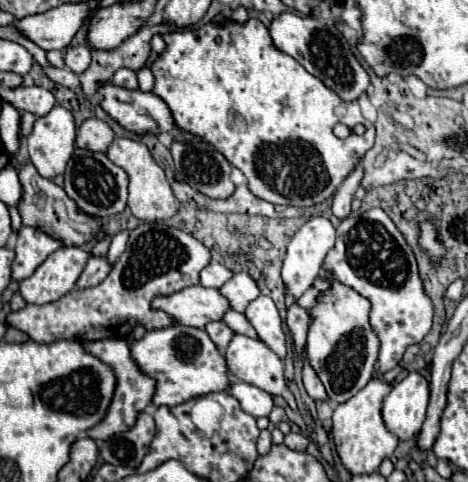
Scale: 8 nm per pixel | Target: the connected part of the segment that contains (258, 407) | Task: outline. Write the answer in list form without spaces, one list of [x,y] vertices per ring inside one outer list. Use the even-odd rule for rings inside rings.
[[[233,381],[229,385],[229,393],[239,401],[241,409],[253,417],[267,417],[273,409],[271,395],[255,385],[249,385],[243,381]]]

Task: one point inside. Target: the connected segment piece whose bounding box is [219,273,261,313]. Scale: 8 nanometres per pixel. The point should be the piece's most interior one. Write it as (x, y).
(240, 289)

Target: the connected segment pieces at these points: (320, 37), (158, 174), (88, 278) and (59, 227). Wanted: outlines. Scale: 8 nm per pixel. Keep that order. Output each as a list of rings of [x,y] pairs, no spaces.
[[[287,11],[273,19],[269,31],[271,31],[273,43],[275,43],[275,47],[279,47],[279,51],[283,51],[283,53],[291,55],[293,59],[297,59],[299,63],[303,63],[303,67],[311,75],[319,77],[343,101],[357,101],[361,97],[361,93],[367,91],[369,75],[359,65],[359,61],[355,59],[355,55],[349,49],[347,39],[341,35],[341,31],[333,23],[327,23],[327,21],[321,21],[315,17],[301,17],[297,13]]]
[[[115,139],[109,149],[107,149],[107,157],[119,165],[127,175],[129,175],[129,199],[127,199],[127,207],[131,209],[131,213],[141,219],[141,221],[163,221],[169,219],[177,213],[179,209],[179,201],[175,199],[163,169],[155,163],[155,159],[151,157],[147,145],[143,145],[141,141],[135,139]]]
[[[89,257],[81,277],[77,279],[77,289],[87,289],[87,287],[99,285],[107,277],[109,271],[111,271],[111,265],[107,263],[105,257]]]
[[[29,159],[21,163],[21,169],[17,173],[19,173],[21,187],[23,187],[23,195],[17,203],[17,209],[21,213],[25,227],[35,227],[35,229],[47,233],[51,239],[61,241],[63,247],[71,247],[71,245],[81,247],[81,245],[95,239],[95,235],[101,231],[99,219],[83,213],[77,207],[77,203],[67,197],[63,187],[55,185],[51,179],[41,177]]]

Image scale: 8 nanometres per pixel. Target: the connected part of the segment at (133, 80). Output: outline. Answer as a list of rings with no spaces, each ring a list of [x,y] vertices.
[[[125,67],[119,69],[119,71],[115,71],[111,83],[117,85],[117,87],[125,87],[125,89],[137,89],[137,87],[139,87],[139,85],[137,85],[137,75],[135,75],[135,71],[125,69]]]

